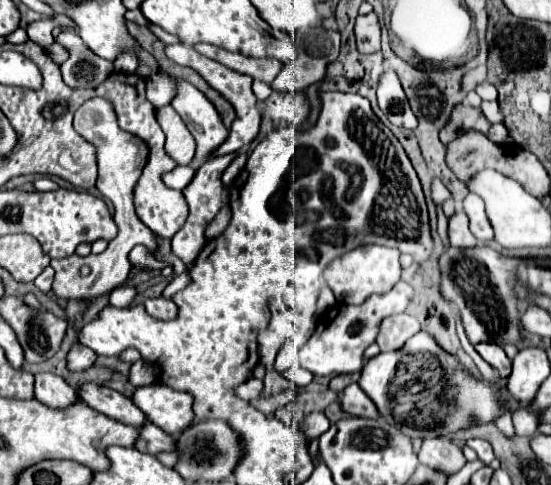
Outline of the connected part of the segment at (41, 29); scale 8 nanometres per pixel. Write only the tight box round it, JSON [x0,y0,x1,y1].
[27,16,77,48]

